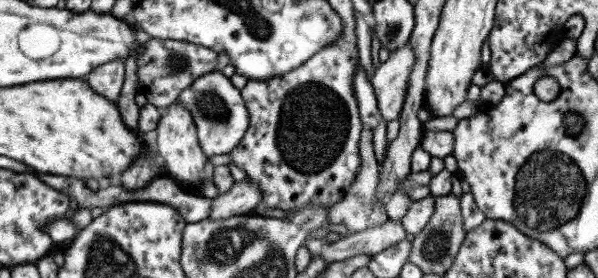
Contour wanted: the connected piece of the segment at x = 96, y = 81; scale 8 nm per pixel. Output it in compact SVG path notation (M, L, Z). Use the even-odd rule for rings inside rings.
M111 62L105 66L99 66L95 70L91 70L91 74L87 74L87 84L91 90L95 90L94 94L107 98L108 102L117 103L119 90L121 90L121 82L123 82L123 64L119 62Z

